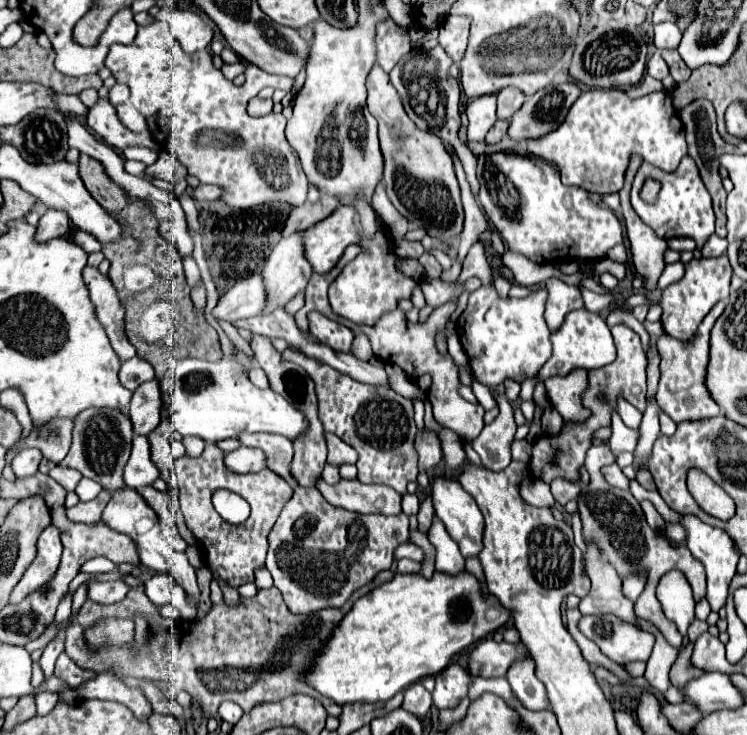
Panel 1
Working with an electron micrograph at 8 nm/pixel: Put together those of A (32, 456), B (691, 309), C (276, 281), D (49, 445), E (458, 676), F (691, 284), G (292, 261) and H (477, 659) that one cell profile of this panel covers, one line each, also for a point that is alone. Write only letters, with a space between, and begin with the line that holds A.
A
B F
C G
D
E
H

